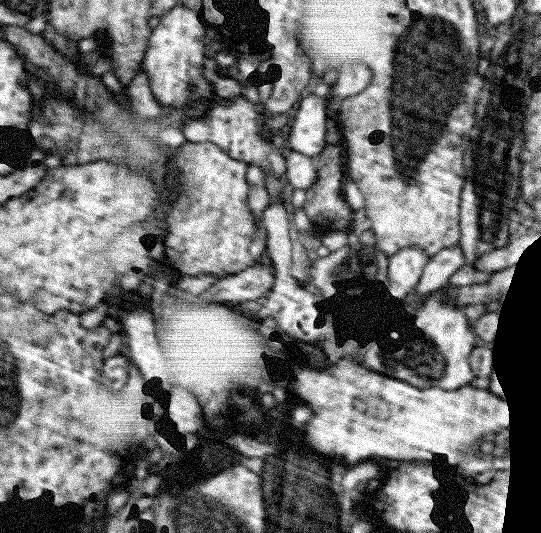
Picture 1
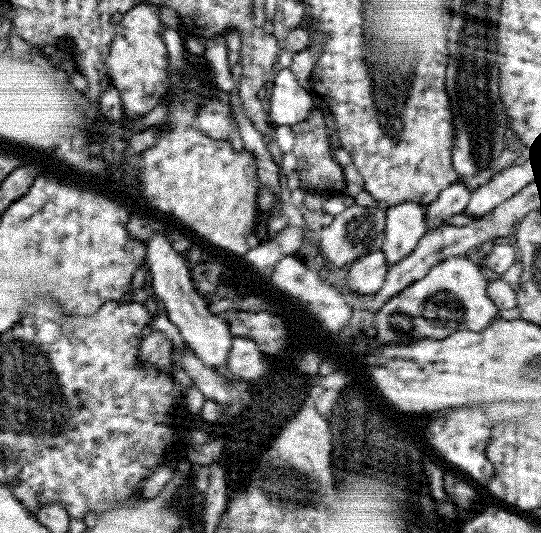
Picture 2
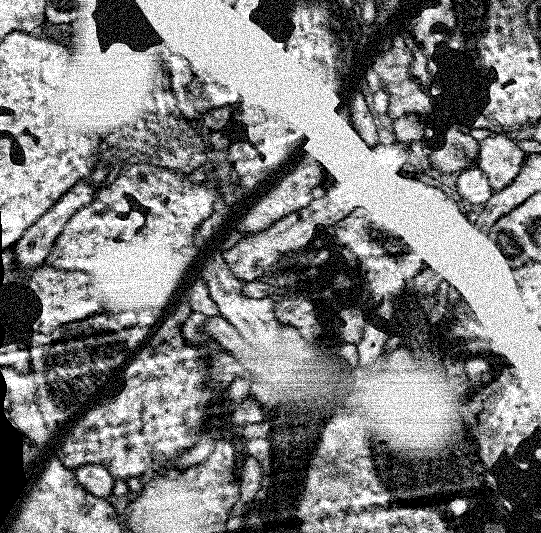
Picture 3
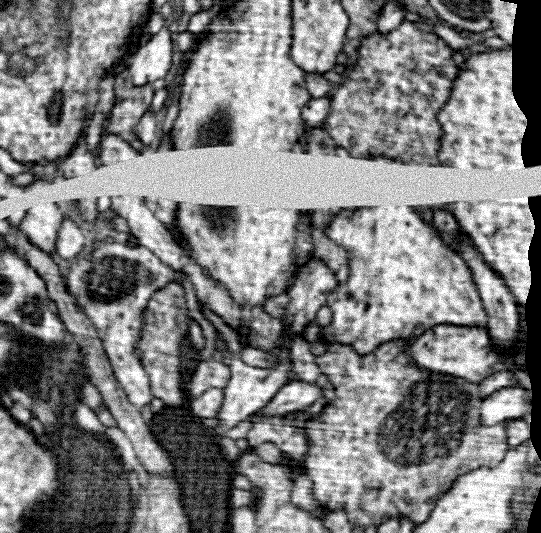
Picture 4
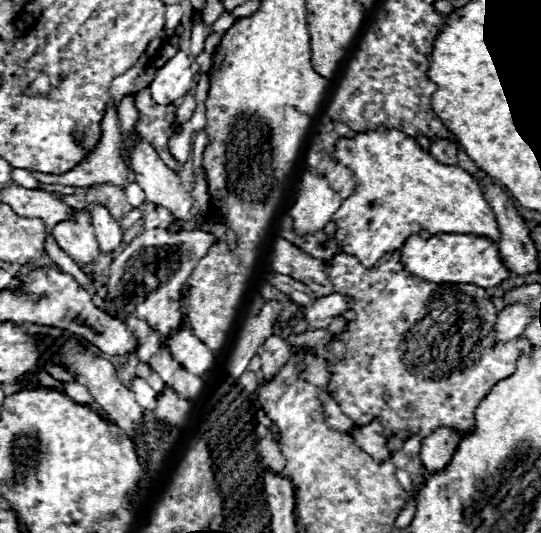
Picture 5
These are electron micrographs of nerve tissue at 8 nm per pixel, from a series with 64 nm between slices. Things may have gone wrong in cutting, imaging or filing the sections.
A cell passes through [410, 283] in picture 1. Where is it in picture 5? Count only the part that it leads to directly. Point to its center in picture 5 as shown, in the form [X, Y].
[77, 239]

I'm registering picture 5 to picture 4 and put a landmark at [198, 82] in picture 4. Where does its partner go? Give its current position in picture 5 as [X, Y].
[225, 102]

